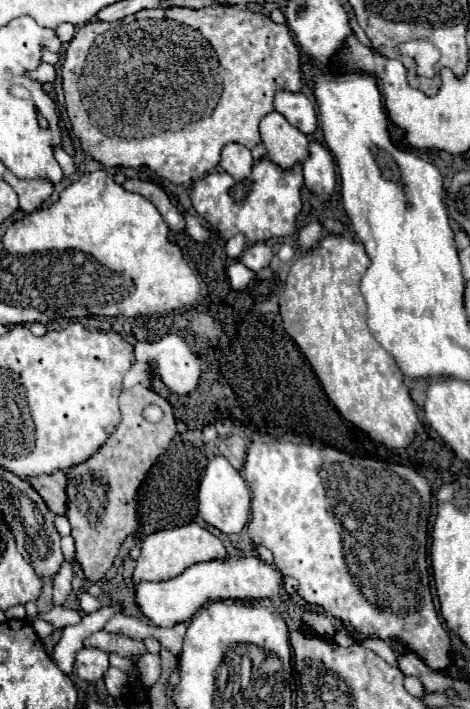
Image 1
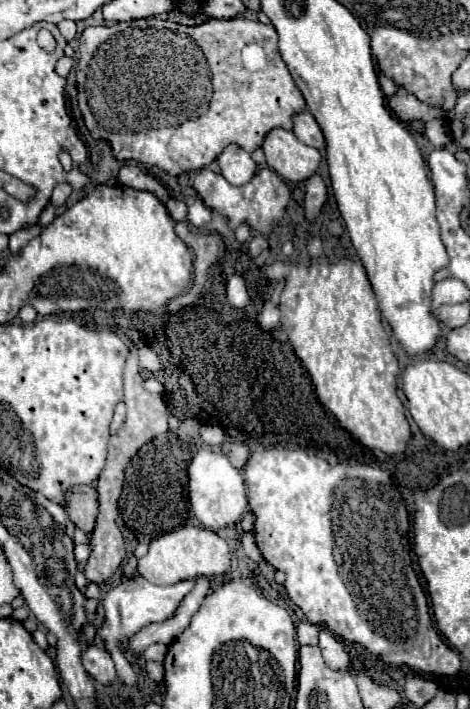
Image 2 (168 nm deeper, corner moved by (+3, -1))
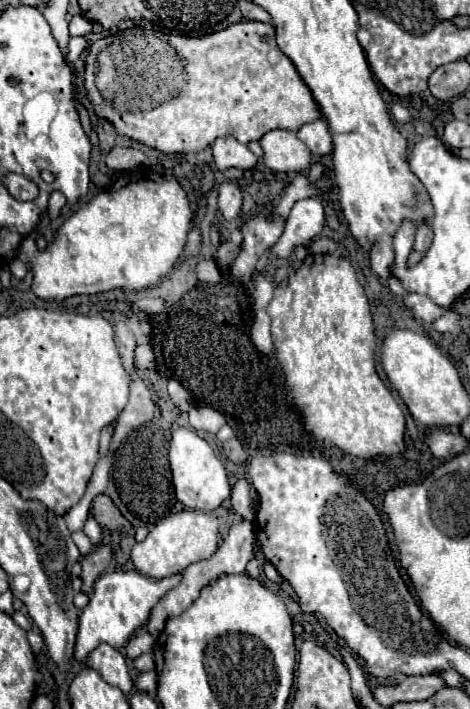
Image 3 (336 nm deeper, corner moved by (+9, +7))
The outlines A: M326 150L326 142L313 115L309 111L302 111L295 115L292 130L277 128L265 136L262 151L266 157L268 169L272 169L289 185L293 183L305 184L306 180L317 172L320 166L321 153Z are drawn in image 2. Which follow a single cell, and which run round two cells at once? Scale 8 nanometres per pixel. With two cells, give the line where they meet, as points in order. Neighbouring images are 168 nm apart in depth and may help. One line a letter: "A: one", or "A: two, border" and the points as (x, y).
A: two, border (292, 130), (302, 142), (311, 145), (321, 152)

